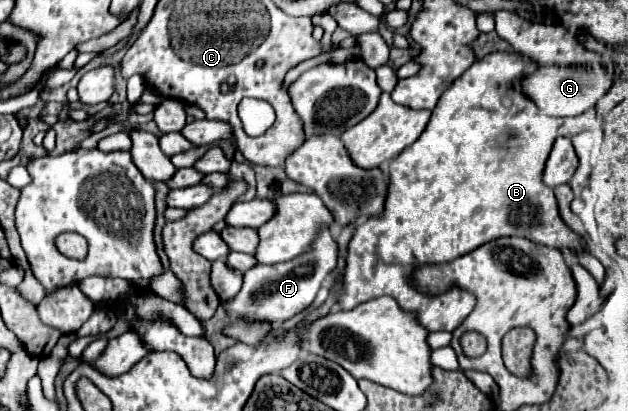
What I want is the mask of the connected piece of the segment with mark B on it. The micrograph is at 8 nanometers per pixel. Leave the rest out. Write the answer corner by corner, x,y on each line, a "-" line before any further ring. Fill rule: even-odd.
490,53
476,61
440,97
420,139
390,161
386,209
382,215
362,223
350,241
342,279
344,293
338,301
340,309
348,311
358,303
390,295
404,311
416,311
424,327
432,331
454,331
474,311
476,295
460,287
450,287
440,295
418,291
412,283
412,273
418,265
450,263
500,237
524,237
532,243
554,247
558,251
588,251
582,235
574,233
562,221
554,191
542,181
542,173
554,139
596,127
596,113
590,109
580,117
544,117
544,113
528,97
512,87
512,83
526,73
526,63
528,61
516,53

